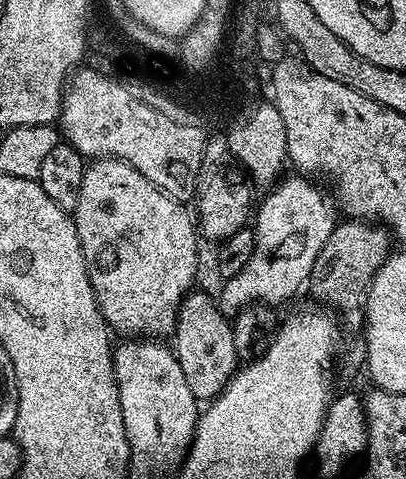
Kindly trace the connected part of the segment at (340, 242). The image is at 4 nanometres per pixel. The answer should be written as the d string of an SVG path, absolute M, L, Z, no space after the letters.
M364 220L338 221L331 236L327 236L327 244L323 244L323 252L319 252L313 265L311 287L314 296L321 301L318 303L338 306L341 310L360 311L369 293L369 282L390 256L389 242L390 231L380 224Z

